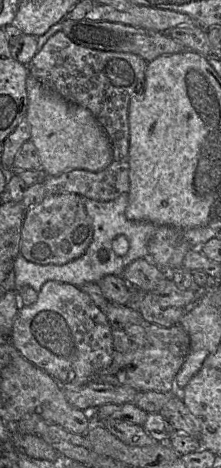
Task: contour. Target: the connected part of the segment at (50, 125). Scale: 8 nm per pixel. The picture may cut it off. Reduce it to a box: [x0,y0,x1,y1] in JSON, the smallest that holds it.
[25,74,112,176]

